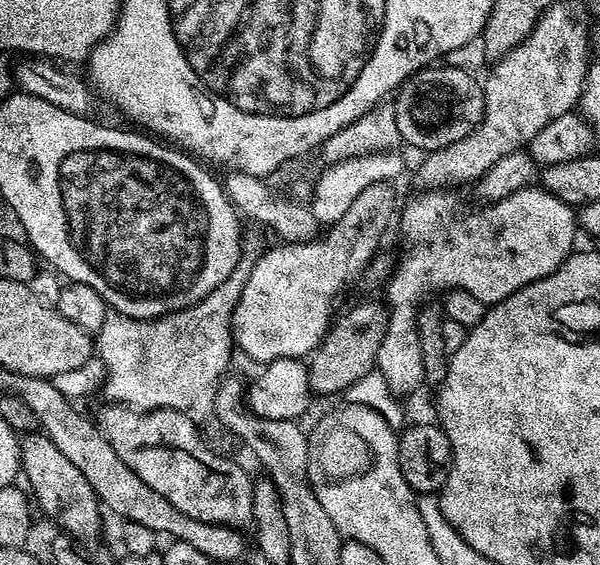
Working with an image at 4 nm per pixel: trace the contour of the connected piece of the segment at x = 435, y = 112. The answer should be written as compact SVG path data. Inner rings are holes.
M439 63L434 67L421 69L419 72L411 76L410 81L404 81L403 84L399 86L397 92L394 94L393 104L395 106L397 131L399 132L400 138L402 138L404 142L408 141L408 143L411 144L415 149L423 149L422 152L424 154L437 151L441 147L449 147L449 143L457 143L457 139L465 139L465 135L469 135L469 131L473 131L481 123L483 112L485 111L485 99L483 98L483 86L481 84L480 78L476 76L474 72L467 72L446 63Z

